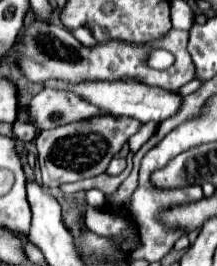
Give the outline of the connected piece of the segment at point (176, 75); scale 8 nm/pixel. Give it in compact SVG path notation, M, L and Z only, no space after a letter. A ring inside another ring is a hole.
M33 21L25 31L23 31L23 43L19 45L19 61L23 73L35 81L35 83L45 83L45 81L65 81L65 83L91 83L91 81L137 81L145 85L155 85L163 87L167 91L177 91L191 79L195 79L195 65L191 63L191 55L187 51L189 43L189 33L171 29L167 35L161 39L155 39L145 45L137 43L125 43L111 39L107 43L97 43L95 47L85 47L81 45L69 29L65 29L59 23L39 23ZM153 47L163 47L167 51L173 51L175 63L165 69L165 71L155 71L143 65L143 59L147 51Z

